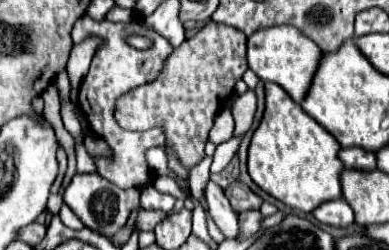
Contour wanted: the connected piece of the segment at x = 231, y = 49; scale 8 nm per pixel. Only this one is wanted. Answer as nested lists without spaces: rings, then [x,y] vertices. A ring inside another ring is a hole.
[[[209,20],[193,38],[175,48],[175,52],[167,58],[163,74],[159,74],[155,82],[139,86],[125,98],[119,98],[115,110],[119,126],[137,130],[161,126],[167,136],[167,146],[176,152],[189,171],[205,156],[205,140],[221,102],[229,98],[235,80],[239,80],[247,70],[245,50],[247,36],[241,34],[241,30]]]

